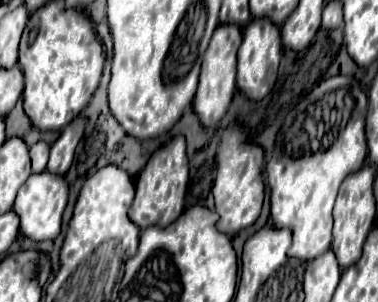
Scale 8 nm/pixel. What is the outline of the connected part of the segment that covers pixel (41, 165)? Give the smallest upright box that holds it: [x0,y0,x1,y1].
[29,142,49,172]

